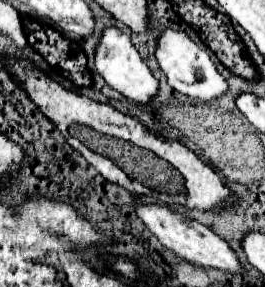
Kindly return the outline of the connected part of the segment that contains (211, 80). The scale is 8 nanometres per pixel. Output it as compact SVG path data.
M165 31L165 35L159 39L159 45L157 45L157 51L155 51L155 57L159 61L159 67L161 71L167 75L167 81L169 85L191 97L193 101L213 101L217 97L223 97L227 93L227 81L221 77L221 73L215 69L215 63L209 59L209 55L199 47L195 45L189 35L185 31Z

